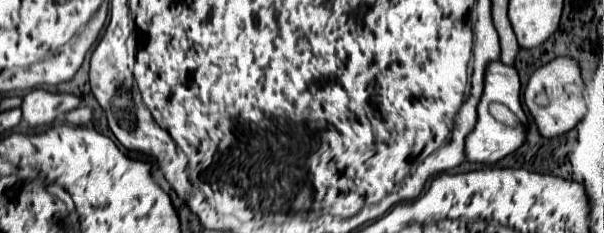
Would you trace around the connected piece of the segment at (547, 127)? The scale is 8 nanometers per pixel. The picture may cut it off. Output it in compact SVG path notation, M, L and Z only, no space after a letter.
M554 58L552 62L540 66L528 80L524 90L524 102L530 116L544 138L556 138L572 130L580 118L586 114L584 104L584 82L580 78L580 68L572 58Z

